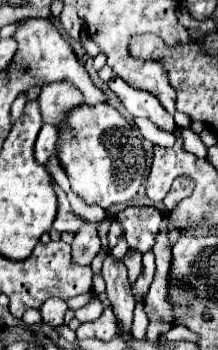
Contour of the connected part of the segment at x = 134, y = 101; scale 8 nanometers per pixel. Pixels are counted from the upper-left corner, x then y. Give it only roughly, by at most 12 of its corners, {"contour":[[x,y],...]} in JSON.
{"contour":[[119,76],[107,82],[131,116],[143,116],[161,130],[175,128],[173,116],[145,90]]}

